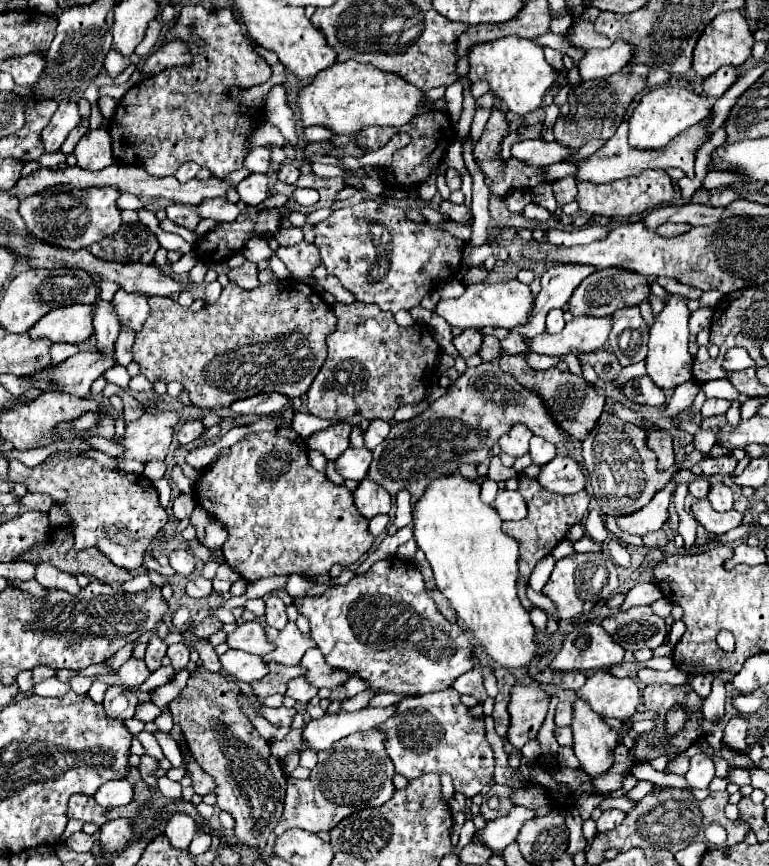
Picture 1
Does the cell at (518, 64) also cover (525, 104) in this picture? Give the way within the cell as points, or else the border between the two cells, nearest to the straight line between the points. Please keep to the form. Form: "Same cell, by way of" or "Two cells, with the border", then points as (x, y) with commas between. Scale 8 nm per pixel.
Same cell, by way of (522, 84)

